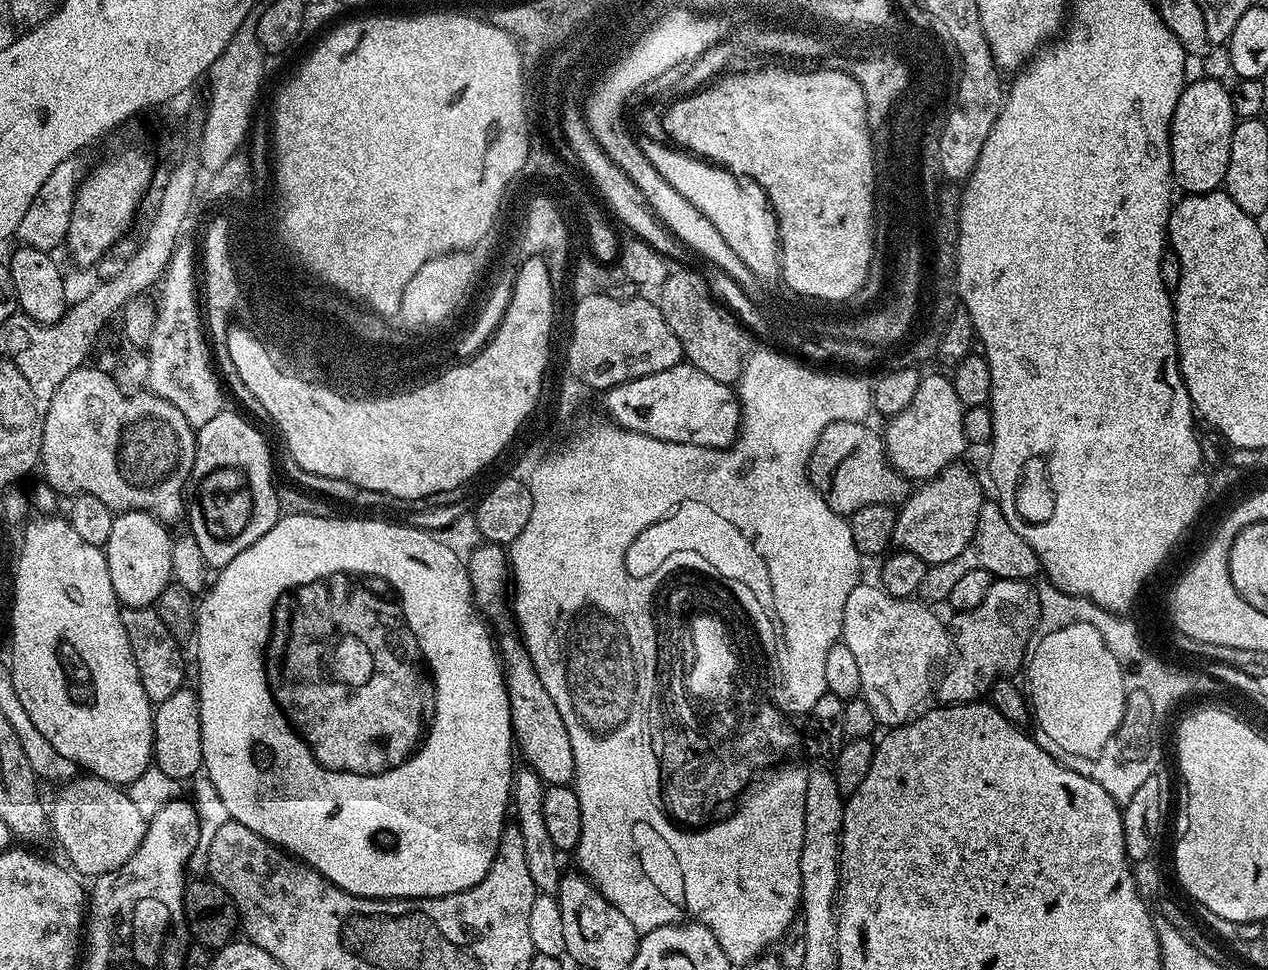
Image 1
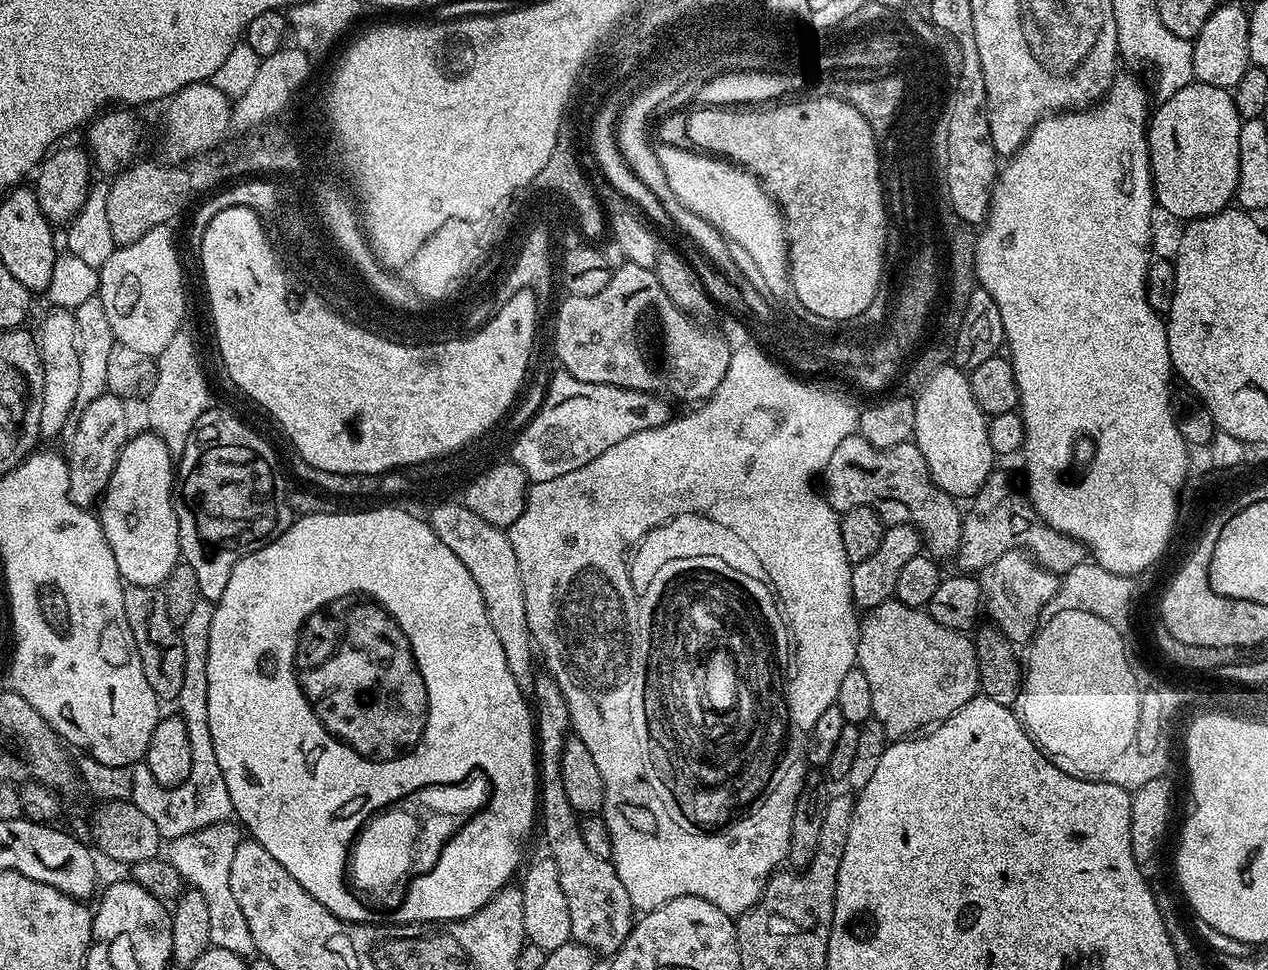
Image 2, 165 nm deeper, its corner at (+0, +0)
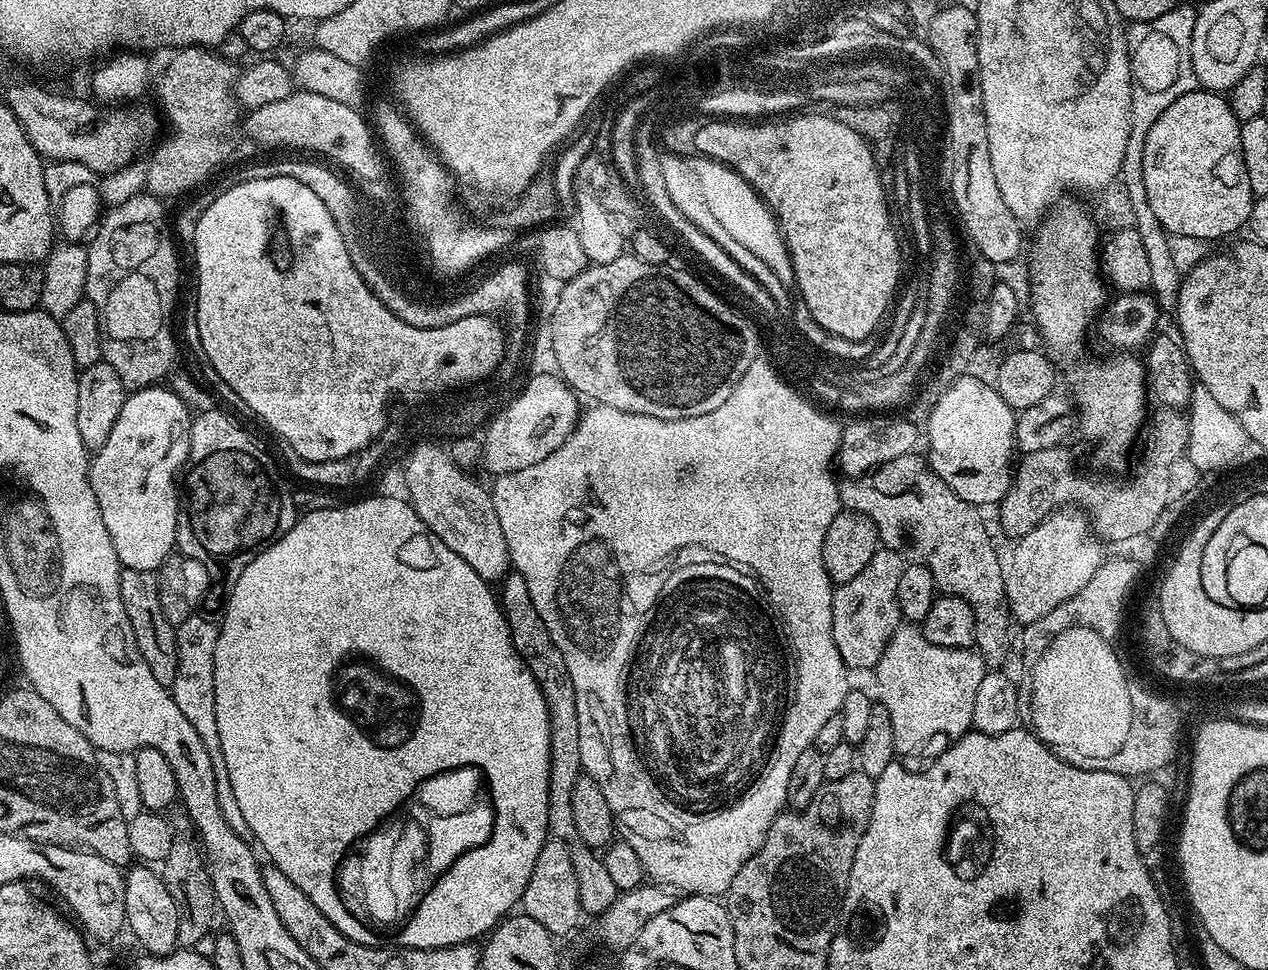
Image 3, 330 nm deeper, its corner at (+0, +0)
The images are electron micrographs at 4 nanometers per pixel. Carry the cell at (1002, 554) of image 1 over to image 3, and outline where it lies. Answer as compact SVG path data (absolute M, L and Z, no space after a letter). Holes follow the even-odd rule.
M1167 406L1157 409L1147 417L1142 432L1144 449L1140 452L1140 461L1131 465L1132 481L1129 484L1103 484L1100 480L1092 480L1088 484L1087 478L1080 476L1079 470L1072 465L1072 452L1068 446L1023 453L1015 465L1008 493L998 505L1001 526L1012 538L1019 538L1034 530L1034 526L1056 509L1080 502L1076 500L1085 500L1093 511L1090 511L1093 529L1105 533L1107 537L1127 538L1132 533L1143 532L1164 507L1165 469L1179 455L1187 435L1184 421L1188 417L1181 409Z

